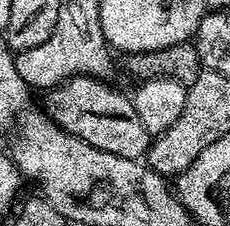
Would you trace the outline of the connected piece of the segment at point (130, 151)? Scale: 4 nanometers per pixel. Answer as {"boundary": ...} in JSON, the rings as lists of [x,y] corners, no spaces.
{"boundary":[[[71,77],[46,94],[45,112],[69,135],[85,139],[85,143],[101,151],[138,161],[150,149],[153,135],[137,119],[134,100],[107,84],[111,83],[98,77]]]}

